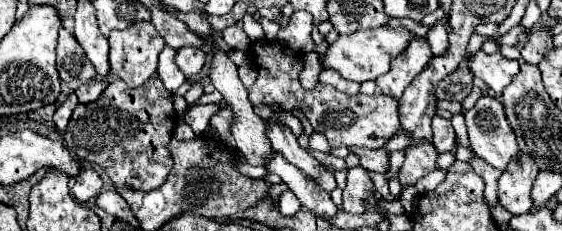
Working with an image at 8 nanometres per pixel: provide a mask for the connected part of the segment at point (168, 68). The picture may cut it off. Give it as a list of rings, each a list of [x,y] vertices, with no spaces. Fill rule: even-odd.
[[[166,46],[160,52],[160,66],[158,66],[158,76],[170,92],[176,92],[186,82],[184,74],[174,66],[174,54],[176,54],[176,50]]]

